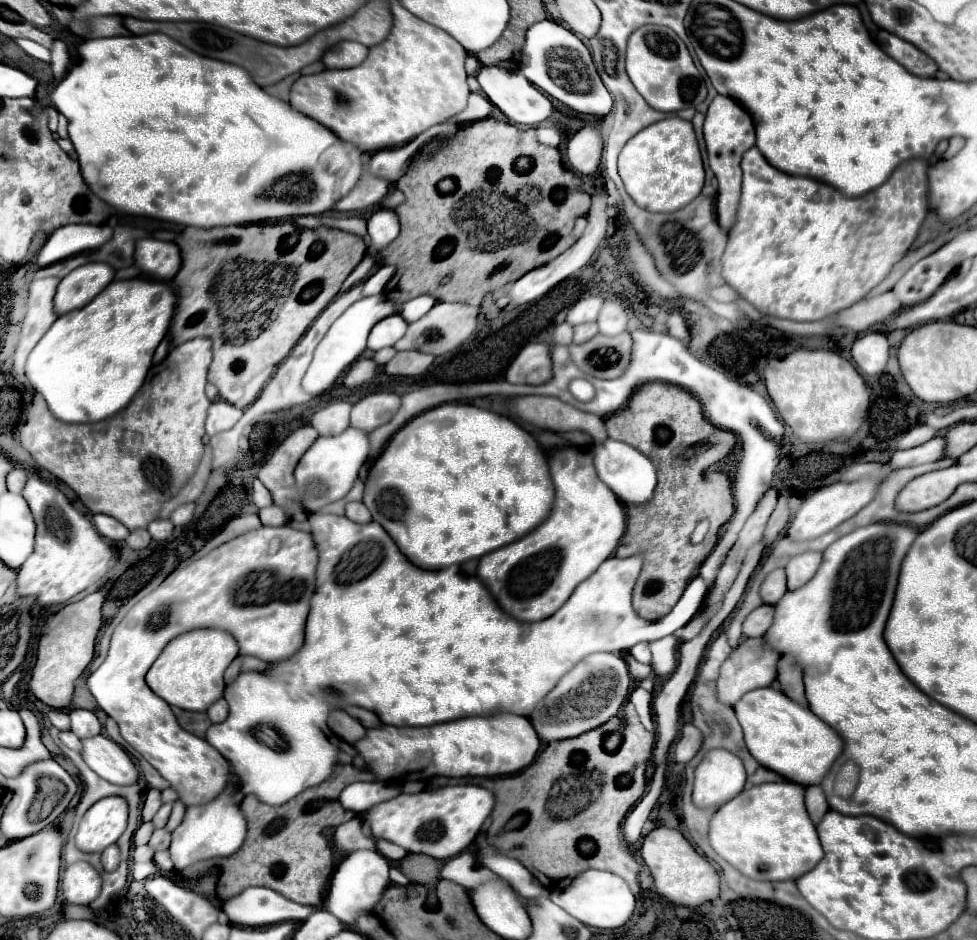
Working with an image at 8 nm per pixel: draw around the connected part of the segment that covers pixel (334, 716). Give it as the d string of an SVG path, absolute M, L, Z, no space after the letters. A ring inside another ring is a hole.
M332 710L328 716L328 726L332 728L334 734L338 734L342 740L346 740L348 744L354 744L356 740L360 740L366 734L366 728L360 726L358 720L354 720L352 716L348 716L342 710Z

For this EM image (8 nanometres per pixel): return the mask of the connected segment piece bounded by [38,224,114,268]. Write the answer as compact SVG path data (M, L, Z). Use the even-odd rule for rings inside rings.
M68 224L58 228L42 246L38 254L38 266L50 266L86 250L96 250L112 238L110 226L92 224Z

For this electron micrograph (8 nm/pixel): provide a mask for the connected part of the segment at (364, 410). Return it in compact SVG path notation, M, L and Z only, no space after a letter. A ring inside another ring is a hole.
M380 390L364 396L360 402L352 406L350 424L364 432L372 432L378 426L390 422L398 408L400 408L400 396L392 390Z

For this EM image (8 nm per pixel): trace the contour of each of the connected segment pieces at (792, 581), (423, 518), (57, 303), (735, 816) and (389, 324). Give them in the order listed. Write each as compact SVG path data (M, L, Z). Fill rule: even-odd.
M804 552L800 556L790 558L790 562L786 564L788 590L798 590L806 582L810 582L810 578L814 578L816 570L820 568L820 562L822 562L820 552Z
M450 402L450 404L436 406L432 410L426 410L420 416L416 416L414 420L410 420L404 428L400 428L392 436L392 440L388 442L388 446L384 448L380 458L376 460L376 464L372 466L368 480L366 480L366 490L364 490L364 504L372 512L372 518L376 522L380 522L384 526L384 530L388 530L392 540L400 546L402 554L412 564L416 564L424 570L440 570L440 568L446 568L452 564L462 564L462 562L468 562L474 558L482 558L488 552L494 552L494 550L498 550L510 542L524 538L526 534L530 534L530 530L538 528L544 522L544 518L550 516L552 502L554 502L554 484L550 478L546 452L542 450L538 440L532 434L528 434L524 428L520 428L516 422L512 422L510 418L506 418L502 414L496 414L496 412L486 410L486 408L470 406L470 404L458 404L458 402Z
M90 262L62 278L54 296L54 310L58 316L80 310L90 304L112 280L116 270L104 262Z
M794 782L758 784L718 808L708 834L712 848L752 880L796 880L824 856L816 826L804 806L804 788Z
M392 314L392 316L380 320L368 336L368 348L374 352L374 350L386 348L386 346L394 346L394 342L404 336L406 326L408 326L408 322L400 314Z

